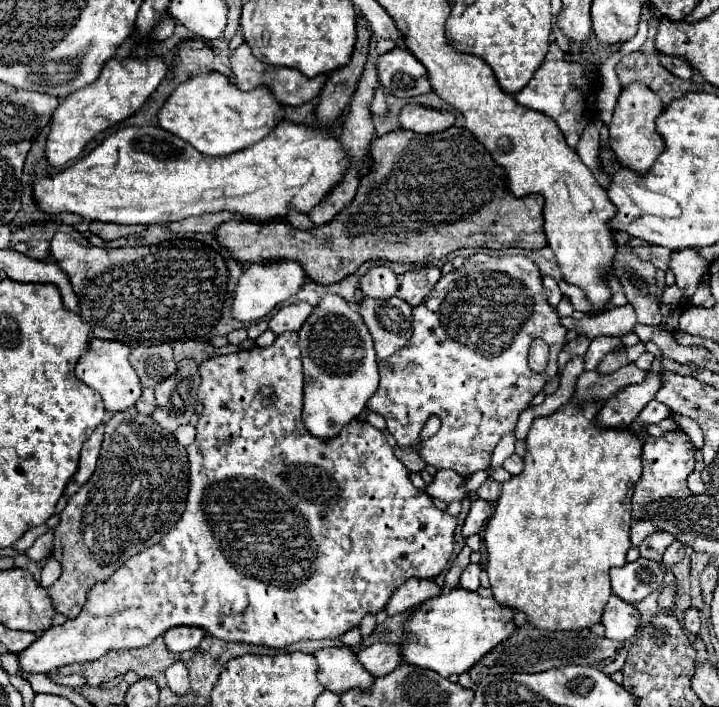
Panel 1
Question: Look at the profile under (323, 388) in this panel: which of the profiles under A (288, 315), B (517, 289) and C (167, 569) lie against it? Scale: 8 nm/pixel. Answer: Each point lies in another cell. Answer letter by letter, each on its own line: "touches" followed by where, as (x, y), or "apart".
A: touches (306, 320)
B: touches (378, 384)
C: touches (302, 400)

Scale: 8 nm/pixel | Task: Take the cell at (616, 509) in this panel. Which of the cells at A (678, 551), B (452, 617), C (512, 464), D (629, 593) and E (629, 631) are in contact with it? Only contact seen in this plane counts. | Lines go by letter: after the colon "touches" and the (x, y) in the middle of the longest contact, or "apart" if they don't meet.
A: apart
B: touches (503, 604)
C: touches (522, 470)
D: touches (610, 578)
E: touches (604, 607)

